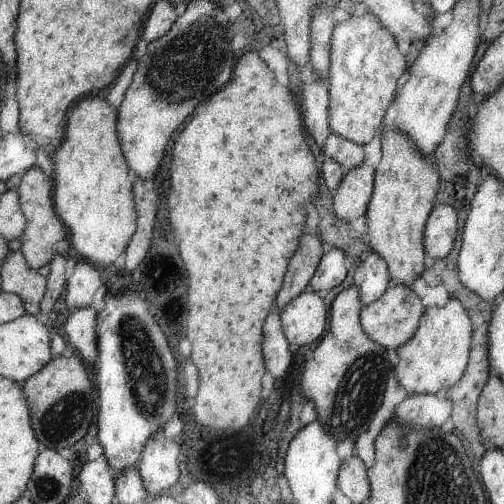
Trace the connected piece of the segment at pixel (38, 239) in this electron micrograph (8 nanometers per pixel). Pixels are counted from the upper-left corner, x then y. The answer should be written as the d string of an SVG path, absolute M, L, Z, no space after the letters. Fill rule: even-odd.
M34 166L24 172L19 191L20 208L26 218L26 230L19 238L20 252L27 258L28 264L38 270L40 266L51 262L54 244L66 236L66 226L55 210L55 178L45 176L42 168Z

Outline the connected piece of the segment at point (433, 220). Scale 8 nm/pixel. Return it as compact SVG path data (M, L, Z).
M438 204L431 212L425 230L426 252L430 258L450 254L456 238L456 210L449 204Z

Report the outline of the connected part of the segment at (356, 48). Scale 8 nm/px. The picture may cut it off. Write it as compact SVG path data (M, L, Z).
M369 12L335 24L327 80L331 132L359 145L368 144L394 100L398 88L396 78L400 78L404 70L406 58L398 50L391 30L379 17Z

